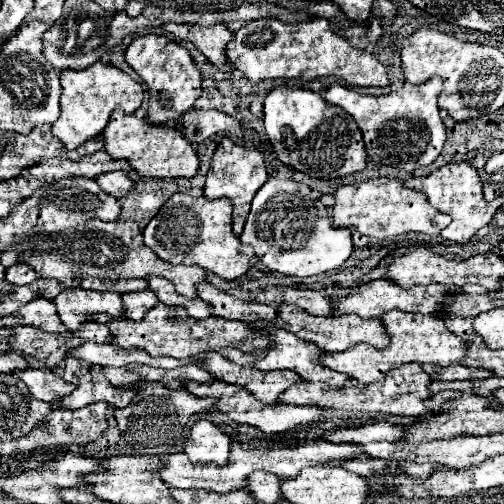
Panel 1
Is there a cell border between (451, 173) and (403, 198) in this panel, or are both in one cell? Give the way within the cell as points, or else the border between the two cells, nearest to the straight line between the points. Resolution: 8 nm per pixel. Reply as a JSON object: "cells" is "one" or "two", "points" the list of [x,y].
{"cells":"two","points":[[403,180],[403,185],[406,188],[423,192],[434,208],[451,216],[451,224],[444,228],[440,235]]}

